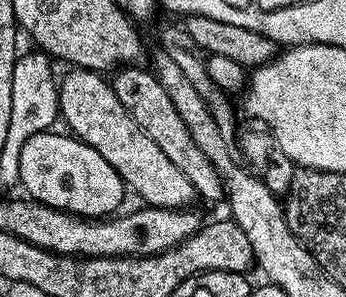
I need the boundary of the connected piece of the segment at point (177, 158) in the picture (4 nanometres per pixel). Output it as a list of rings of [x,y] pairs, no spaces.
[[[127,65],[114,72],[115,79],[110,80],[110,85],[115,91],[117,101],[125,105],[129,117],[137,121],[139,128],[149,137],[153,137],[153,141],[157,141],[157,149],[161,149],[161,153],[165,153],[165,157],[169,157],[169,161],[173,161],[173,165],[177,165],[177,169],[181,169],[181,173],[189,177],[189,181],[195,186],[196,196],[200,200],[222,200],[224,198],[223,182],[217,169],[193,141],[185,121],[181,119],[181,113],[177,113],[177,109],[173,107],[173,101],[169,101],[169,93],[165,93],[165,89],[157,81],[155,74],[148,68],[146,71],[145,68],[139,66]]]

